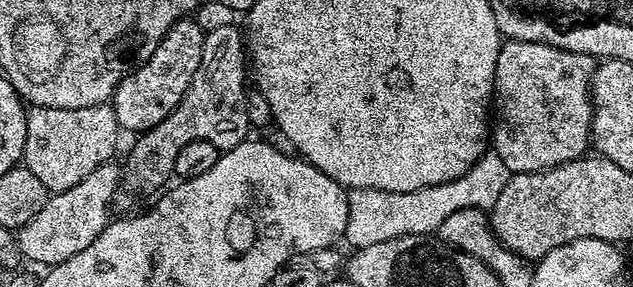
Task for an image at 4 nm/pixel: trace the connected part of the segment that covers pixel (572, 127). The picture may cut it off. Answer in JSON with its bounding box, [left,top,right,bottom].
[491,38,598,175]

